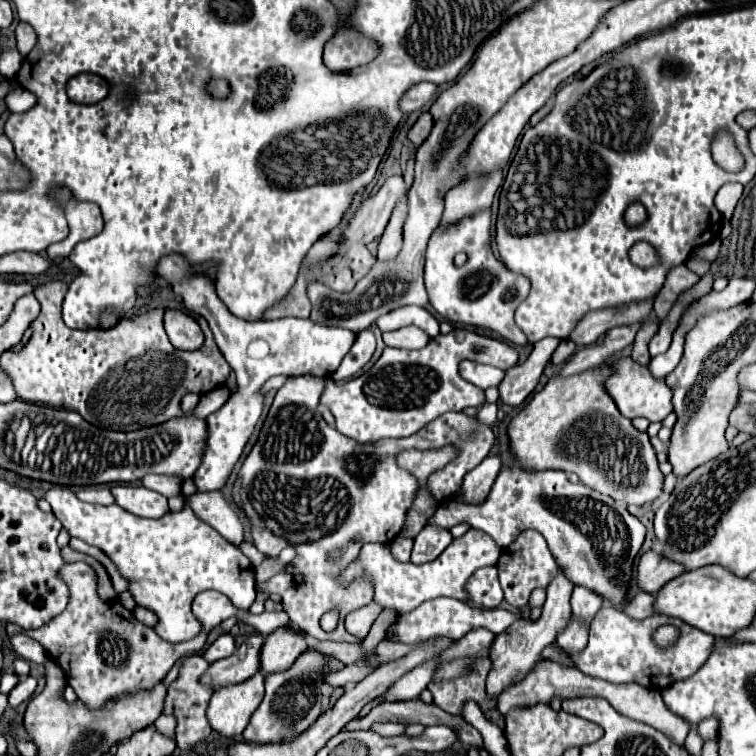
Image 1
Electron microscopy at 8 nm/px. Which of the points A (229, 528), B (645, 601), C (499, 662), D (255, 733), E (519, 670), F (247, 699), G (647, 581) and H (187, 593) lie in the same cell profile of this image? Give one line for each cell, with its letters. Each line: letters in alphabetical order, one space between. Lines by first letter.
A
B
C E
D
F
G
H

